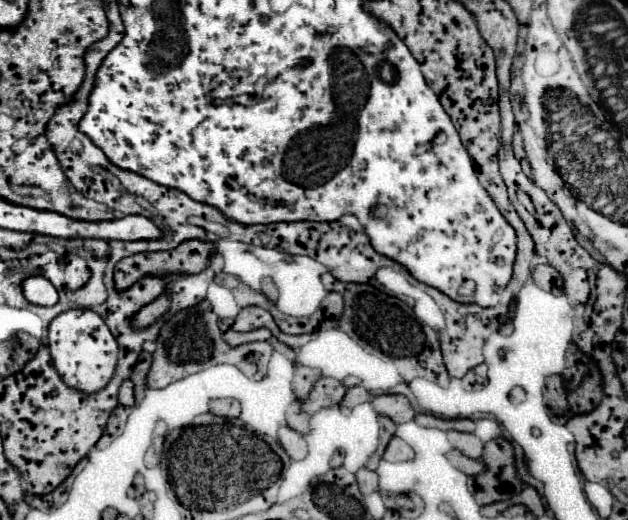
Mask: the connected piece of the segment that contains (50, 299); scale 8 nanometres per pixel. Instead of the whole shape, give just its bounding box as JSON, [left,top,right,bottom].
[22,276,58,306]

